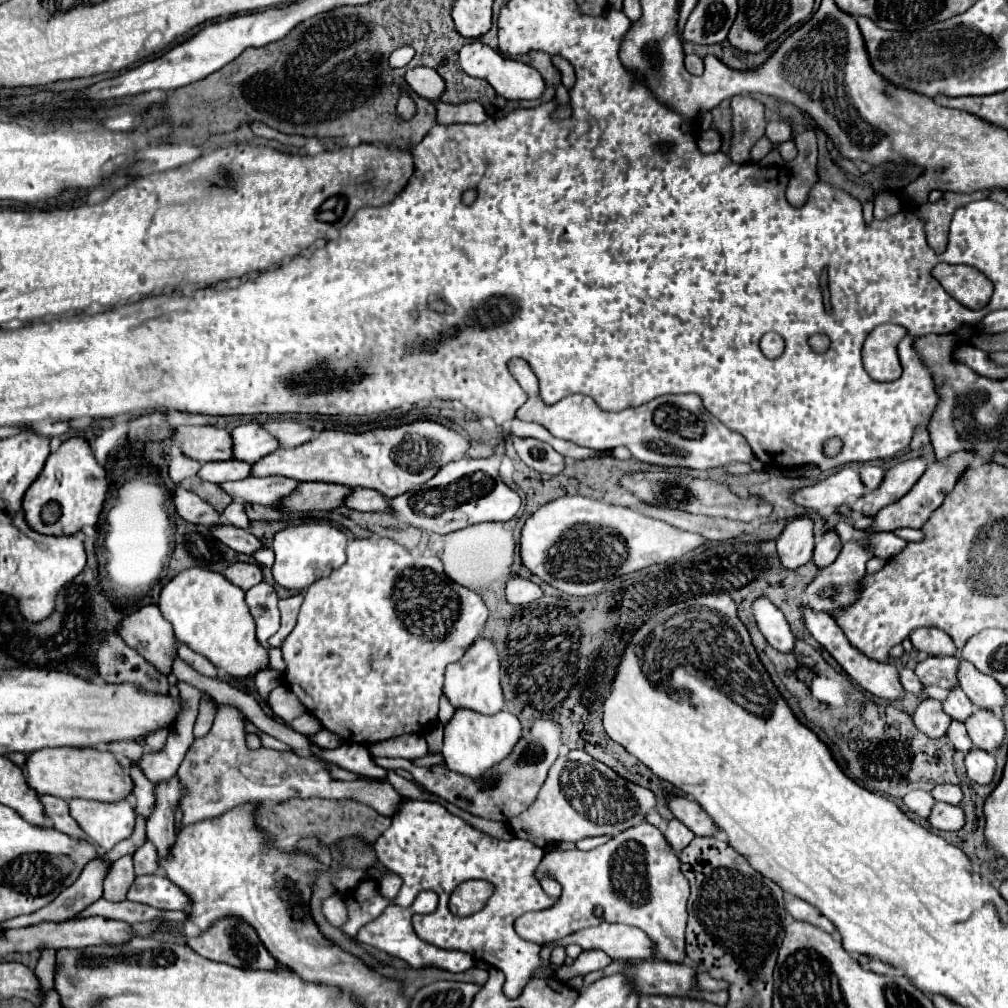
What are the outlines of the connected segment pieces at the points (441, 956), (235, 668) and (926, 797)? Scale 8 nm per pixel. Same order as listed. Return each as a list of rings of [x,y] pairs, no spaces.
[[[386,871],[386,875],[380,881],[380,895],[384,899],[388,899],[390,905],[386,907],[386,911],[378,919],[372,919],[370,923],[366,923],[366,927],[362,927],[358,931],[356,939],[364,945],[370,945],[370,947],[376,947],[380,951],[392,953],[392,955],[404,959],[408,965],[412,965],[416,969],[418,967],[440,967],[440,969],[446,969],[446,971],[452,971],[452,973],[460,973],[460,971],[466,971],[466,969],[474,967],[474,957],[466,955],[466,951],[442,951],[442,949],[418,939],[418,935],[414,935],[414,929],[411,925],[412,915],[432,913],[437,907],[438,896],[433,891],[423,891],[417,896],[411,907],[398,907],[392,899],[396,899],[396,895],[400,891],[400,885],[402,885],[400,877]]]
[[[192,567],[164,585],[158,607],[172,623],[180,643],[186,643],[186,647],[210,659],[216,669],[232,679],[250,679],[258,671],[268,669],[270,661],[268,649],[256,639],[254,617],[250,615],[244,597],[244,591],[224,579],[224,575]]]
[[[912,791],[908,795],[904,795],[904,805],[914,813],[918,815],[920,819],[926,819],[930,815],[930,809],[934,805],[934,799],[930,793],[926,791]]]

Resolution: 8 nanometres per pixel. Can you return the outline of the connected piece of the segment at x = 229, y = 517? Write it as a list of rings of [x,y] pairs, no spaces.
[[[232,501],[232,503],[224,509],[222,517],[224,517],[230,525],[238,525],[238,527],[242,527],[242,529],[246,529],[246,527],[250,525],[248,515],[246,515],[246,509],[244,509],[244,505],[242,505],[240,501]]]

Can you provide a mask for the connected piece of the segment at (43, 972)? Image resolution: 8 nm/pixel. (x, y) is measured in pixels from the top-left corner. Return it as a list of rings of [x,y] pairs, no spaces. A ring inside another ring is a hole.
[[[45,948],[34,970],[43,992],[49,991],[54,985],[56,950]]]

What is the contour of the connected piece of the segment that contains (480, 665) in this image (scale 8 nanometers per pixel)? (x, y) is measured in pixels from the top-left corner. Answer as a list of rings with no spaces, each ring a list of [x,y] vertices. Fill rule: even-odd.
[[[478,639],[458,663],[446,667],[444,695],[448,697],[454,709],[472,709],[482,715],[494,715],[504,709],[504,697],[500,687],[500,663],[496,649],[490,641]]]

